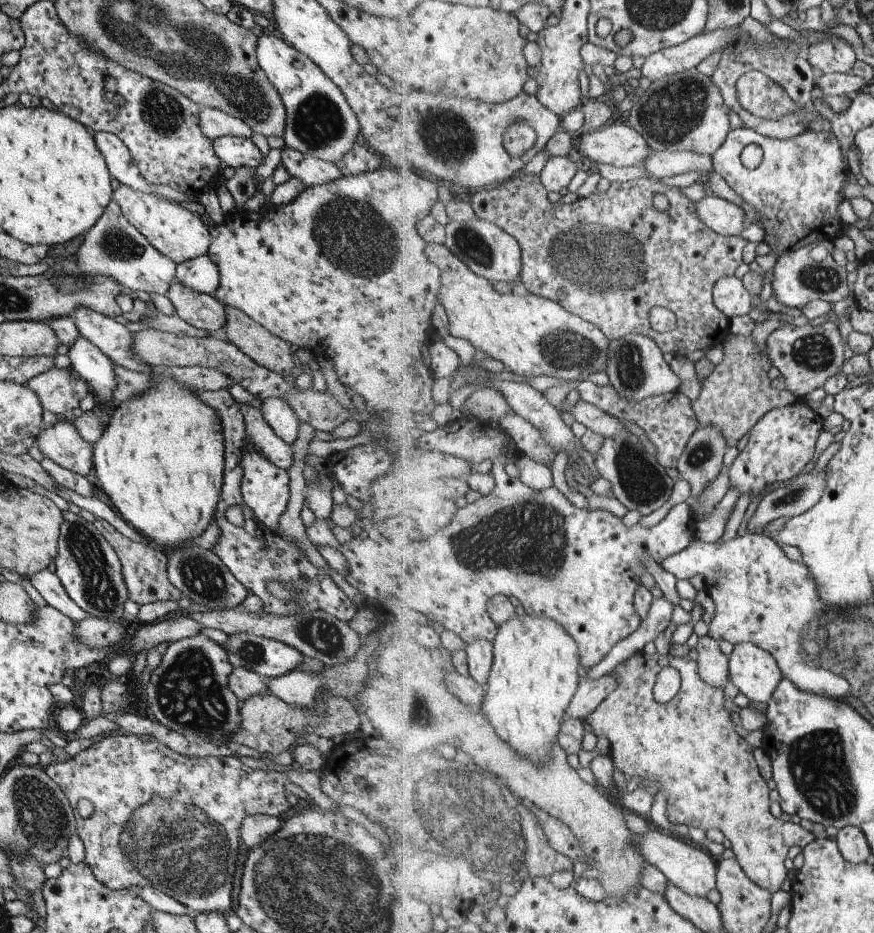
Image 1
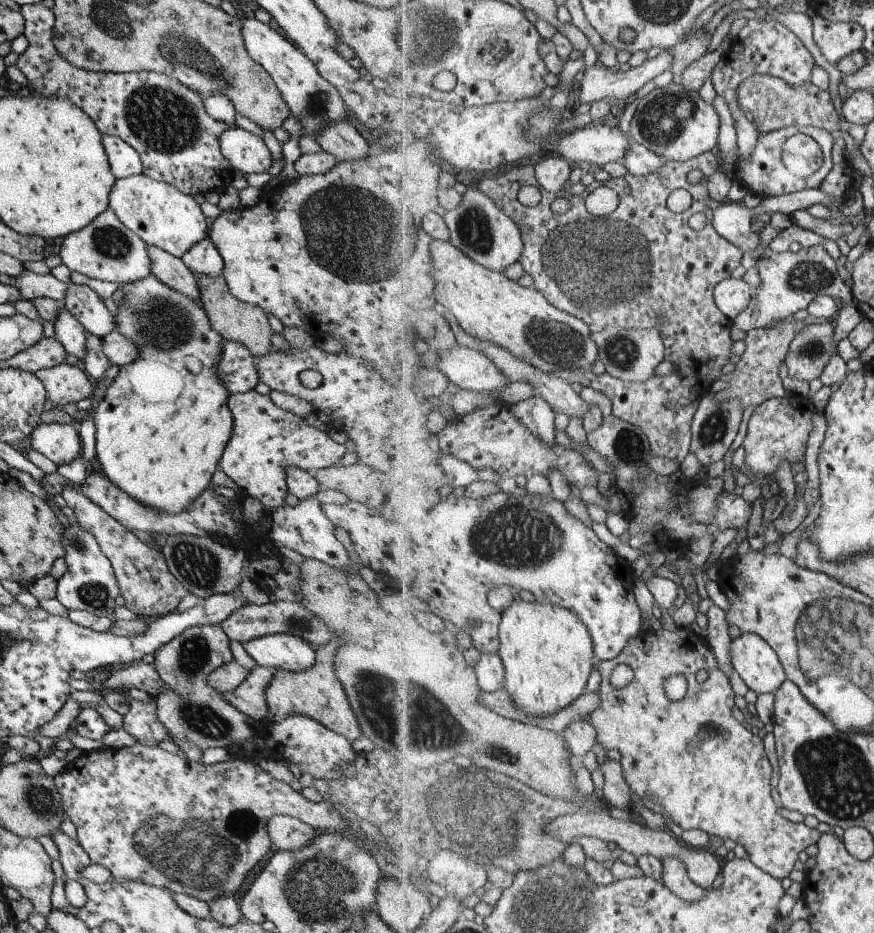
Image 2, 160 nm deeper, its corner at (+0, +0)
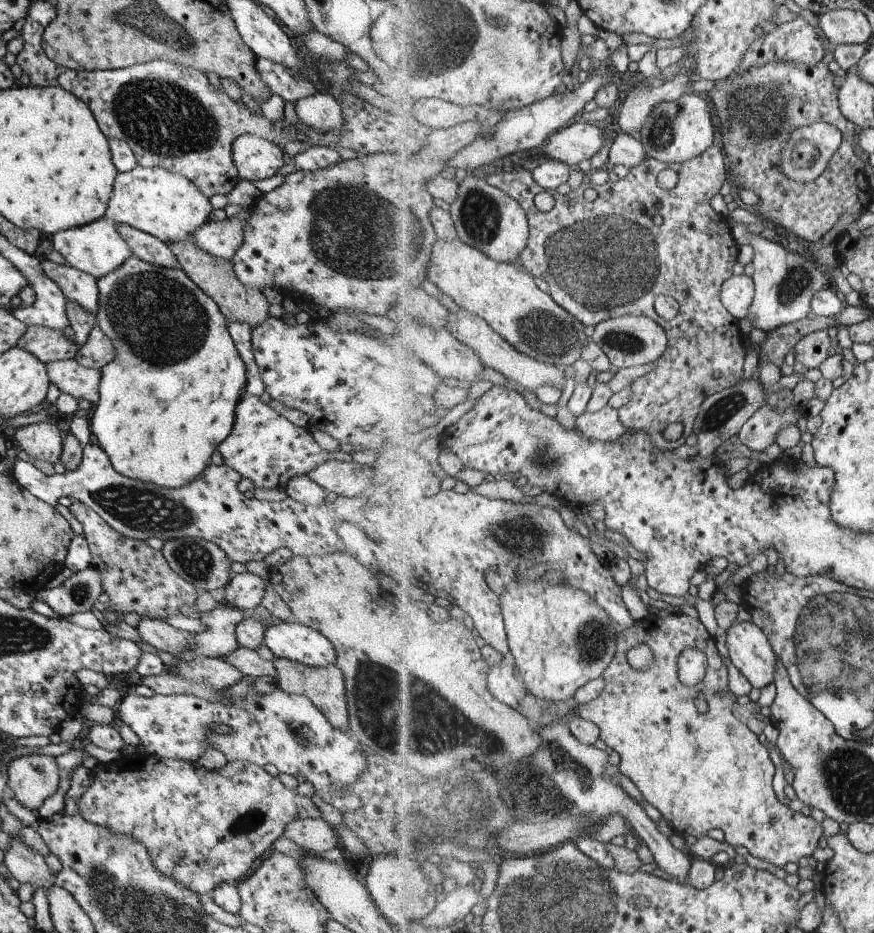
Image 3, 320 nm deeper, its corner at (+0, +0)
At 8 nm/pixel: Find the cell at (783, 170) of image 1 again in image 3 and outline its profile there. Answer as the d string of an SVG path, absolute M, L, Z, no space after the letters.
M829 123L800 128L781 152L782 169L796 181L814 181L825 172L843 139L842 130Z

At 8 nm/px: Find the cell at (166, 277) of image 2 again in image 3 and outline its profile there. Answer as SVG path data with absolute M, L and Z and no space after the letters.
M113 223L123 242L137 258L150 262L152 265L160 267L177 267L177 262L169 247L162 243L157 237L141 232L139 229L124 225L123 223Z

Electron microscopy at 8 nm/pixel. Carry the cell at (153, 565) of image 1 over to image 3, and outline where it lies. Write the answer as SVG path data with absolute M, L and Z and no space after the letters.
M72 500L67 508L73 518L81 524L84 542L91 554L90 566L95 566L101 576L101 588L109 601L109 610L117 614L139 614L146 619L167 618L179 615L181 606L192 606L199 592L183 578L169 570L159 551L147 546L145 541L125 538L107 525L91 508Z

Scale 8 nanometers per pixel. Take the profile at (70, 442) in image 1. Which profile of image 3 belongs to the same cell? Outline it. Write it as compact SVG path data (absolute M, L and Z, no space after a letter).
M37 422L36 424L29 424L29 426L23 426L15 429L13 438L17 441L18 449L23 450L29 458L33 460L43 460L51 465L58 462L61 456L61 446L63 446L64 432L55 426L54 422Z

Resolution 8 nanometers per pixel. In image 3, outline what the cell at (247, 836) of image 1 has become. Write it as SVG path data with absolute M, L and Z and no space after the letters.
M319 817L293 819L285 825L283 837L293 841L301 849L317 855L330 851L339 844L333 829Z

